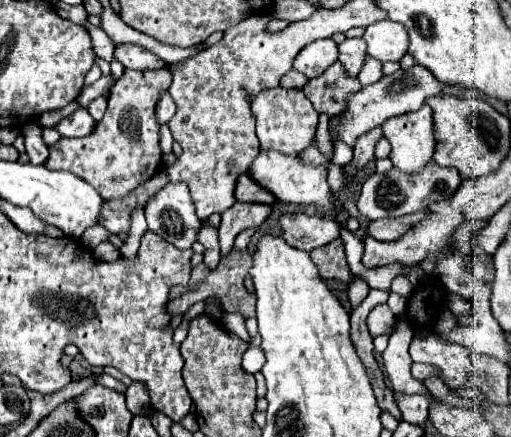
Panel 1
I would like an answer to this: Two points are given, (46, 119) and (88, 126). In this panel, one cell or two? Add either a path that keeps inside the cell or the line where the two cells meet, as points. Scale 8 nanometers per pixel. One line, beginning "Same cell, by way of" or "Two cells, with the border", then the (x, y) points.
Two cells, with the border (56, 128), (64, 119), (67, 119), (79, 106)

